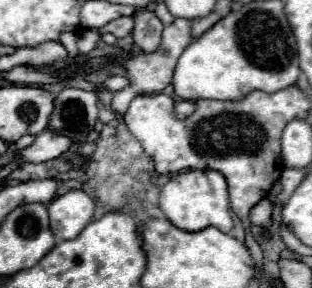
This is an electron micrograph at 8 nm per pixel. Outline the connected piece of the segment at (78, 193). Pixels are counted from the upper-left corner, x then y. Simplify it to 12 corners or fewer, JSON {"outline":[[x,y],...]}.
{"outline":[[69,190],[49,204],[51,232],[75,238],[93,218],[95,202]]}

